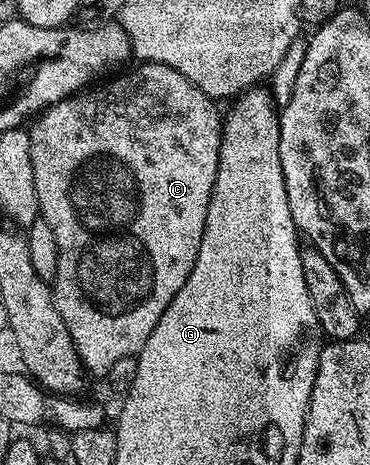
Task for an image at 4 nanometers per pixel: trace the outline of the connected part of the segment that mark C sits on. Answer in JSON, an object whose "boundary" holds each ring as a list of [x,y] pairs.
{"boundary":[[[139,63],[136,66],[136,69],[128,68],[94,87],[88,87],[74,93],[72,97],[61,99],[56,105],[51,105],[38,114],[29,125],[31,134],[29,151],[33,159],[33,183],[37,187],[39,216],[45,223],[49,223],[49,228],[57,239],[59,258],[57,275],[53,282],[55,306],[61,319],[65,319],[65,327],[69,327],[73,347],[77,347],[77,355],[84,370],[90,376],[92,373],[99,379],[106,378],[107,372],[117,359],[123,359],[125,356],[135,357],[139,354],[141,347],[145,347],[145,339],[153,335],[157,319],[165,315],[165,307],[173,303],[173,295],[177,295],[177,291],[181,291],[181,283],[189,279],[189,271],[193,271],[193,263],[197,263],[197,251],[201,247],[205,215],[209,211],[211,188],[217,179],[219,148],[223,138],[221,109],[219,113],[218,107],[215,106],[218,104],[207,97],[205,91],[201,91],[189,79],[185,79],[185,75],[173,71],[173,67],[150,63]]]}

